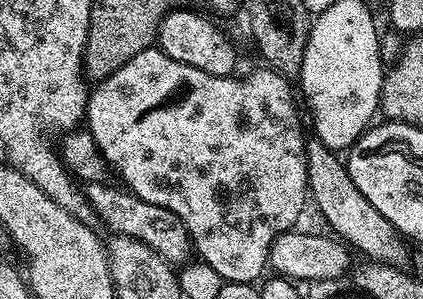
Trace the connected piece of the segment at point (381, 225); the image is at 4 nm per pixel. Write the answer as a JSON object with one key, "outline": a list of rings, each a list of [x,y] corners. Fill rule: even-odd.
{"outline":[[[316,137],[306,141],[306,185],[313,206],[314,203],[318,206],[319,213],[331,227],[329,230],[339,240],[363,251],[367,260],[386,261],[391,258],[390,239],[399,238],[400,232],[379,213],[372,201],[368,201],[368,197],[364,197],[364,193],[360,193],[360,189],[356,189],[339,152],[328,149],[328,145]]]}

